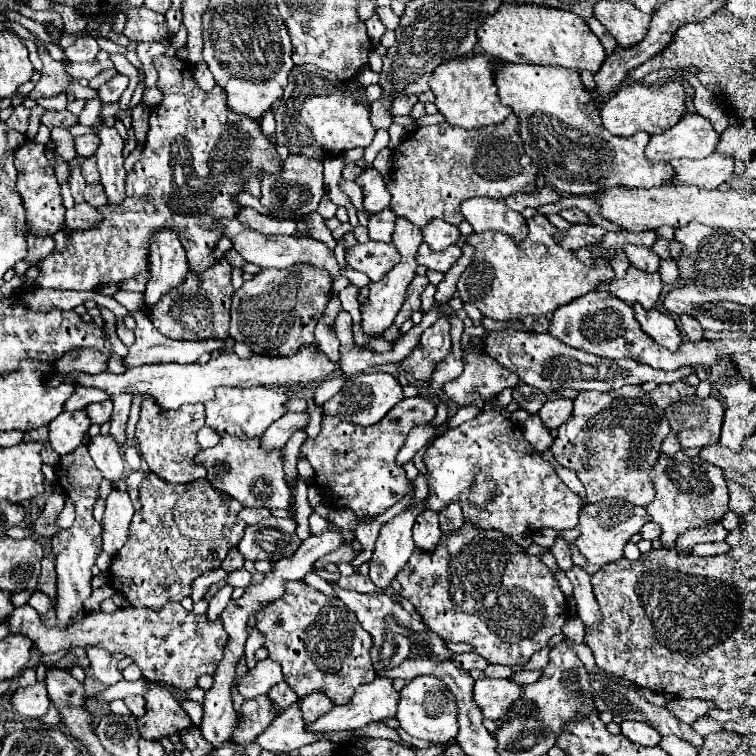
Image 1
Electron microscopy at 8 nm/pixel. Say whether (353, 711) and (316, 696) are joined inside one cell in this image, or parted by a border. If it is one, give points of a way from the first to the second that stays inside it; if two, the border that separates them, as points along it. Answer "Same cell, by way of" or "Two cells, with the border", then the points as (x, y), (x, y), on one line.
Two cells, with the border (306, 724), (312, 723), (314, 720), (319, 719), (319, 717), (326, 715), (335, 707), (335, 704)

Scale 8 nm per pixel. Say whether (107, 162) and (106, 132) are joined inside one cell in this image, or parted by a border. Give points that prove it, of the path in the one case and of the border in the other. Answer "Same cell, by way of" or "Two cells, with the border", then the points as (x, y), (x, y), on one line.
Same cell, by way of (107, 148)

